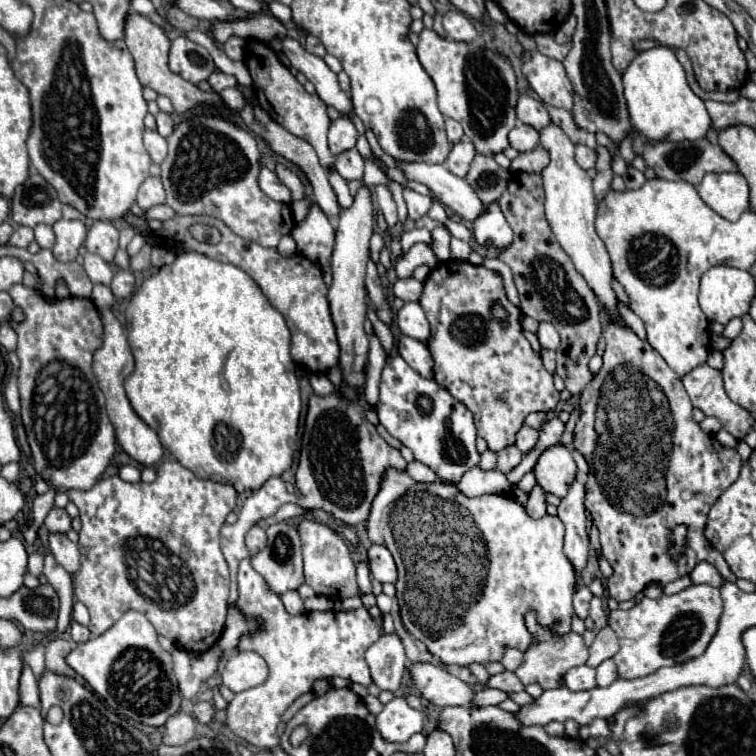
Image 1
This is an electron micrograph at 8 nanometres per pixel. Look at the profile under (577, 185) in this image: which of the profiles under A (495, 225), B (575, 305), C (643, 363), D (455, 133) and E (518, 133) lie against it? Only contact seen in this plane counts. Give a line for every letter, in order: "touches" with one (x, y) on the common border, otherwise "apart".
A: apart
B: touches (564, 249)
C: touches (612, 319)
D: apart
E: touches (539, 138)

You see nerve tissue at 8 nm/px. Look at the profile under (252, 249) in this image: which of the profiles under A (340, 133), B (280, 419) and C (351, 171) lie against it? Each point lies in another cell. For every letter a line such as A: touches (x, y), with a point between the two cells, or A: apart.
A: apart
B: touches (260, 290)
C: apart

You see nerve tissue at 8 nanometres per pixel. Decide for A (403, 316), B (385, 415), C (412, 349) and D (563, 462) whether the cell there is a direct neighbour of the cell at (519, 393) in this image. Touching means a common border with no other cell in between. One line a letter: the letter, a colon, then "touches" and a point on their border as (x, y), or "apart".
A: touches (428, 321)
B: touches (460, 402)
C: touches (433, 361)
D: apart

